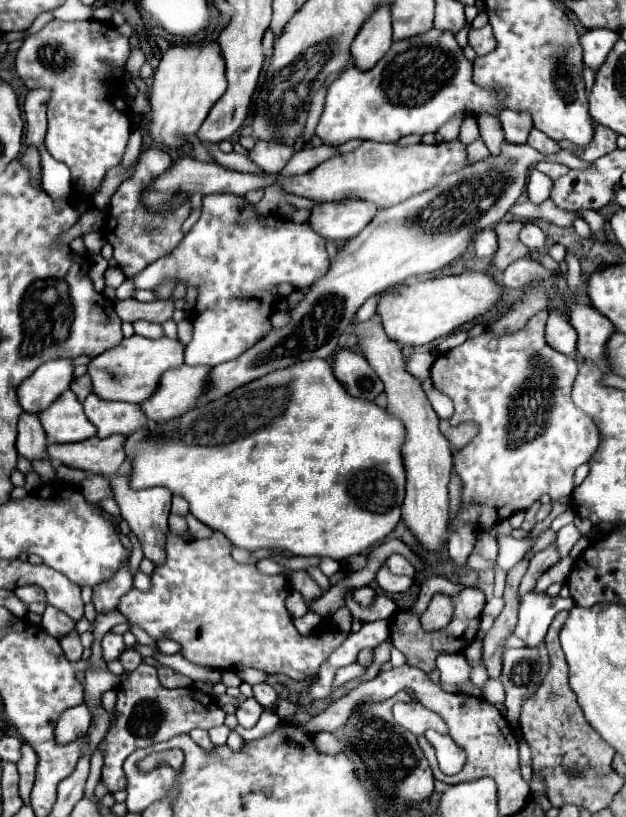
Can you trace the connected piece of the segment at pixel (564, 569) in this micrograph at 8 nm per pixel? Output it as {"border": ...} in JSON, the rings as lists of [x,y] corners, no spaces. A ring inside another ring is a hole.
{"border":[[[570,555],[564,557],[551,566],[551,570],[547,570],[547,572],[543,572],[543,574],[539,576],[535,590],[543,590],[543,592],[545,592],[549,584],[553,584],[553,582],[565,582],[573,569],[573,565],[574,560]]]}

